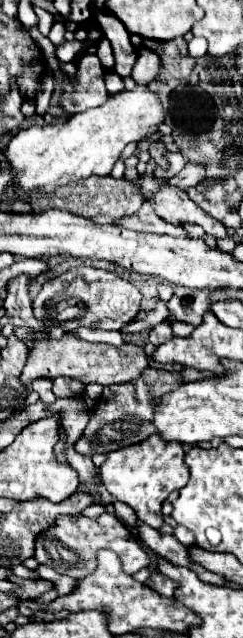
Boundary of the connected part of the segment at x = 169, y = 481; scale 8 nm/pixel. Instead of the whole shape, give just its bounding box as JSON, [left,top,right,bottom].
[101,436,189,528]

